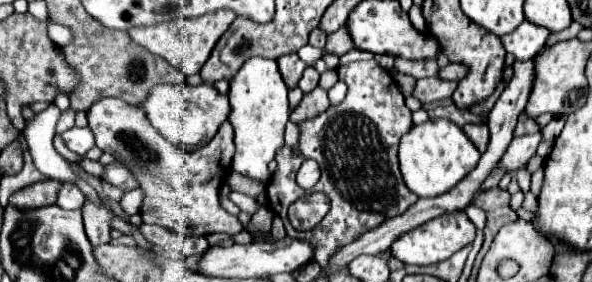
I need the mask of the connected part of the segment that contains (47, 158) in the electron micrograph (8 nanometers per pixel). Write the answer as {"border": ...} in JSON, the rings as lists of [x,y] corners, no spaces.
{"border":[[[51,103],[43,113],[35,115],[35,121],[29,121],[25,127],[25,137],[29,143],[29,151],[33,157],[35,167],[57,181],[75,181],[81,191],[89,189],[89,183],[85,179],[79,179],[71,167],[69,161],[65,161],[53,147],[53,137],[55,137],[55,123],[59,119],[61,111],[55,103]]]}

